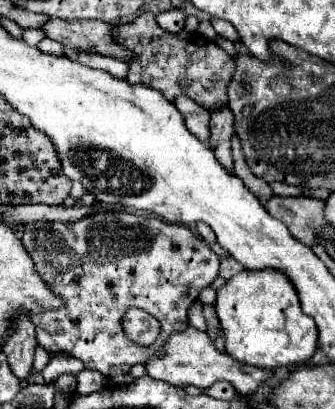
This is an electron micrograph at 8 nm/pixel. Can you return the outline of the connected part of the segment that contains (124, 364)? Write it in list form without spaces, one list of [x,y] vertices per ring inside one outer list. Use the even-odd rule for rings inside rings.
[[[108,212],[108,214],[96,214],[96,216],[82,218],[82,220],[74,222],[74,224],[36,222],[36,224],[26,224],[26,228],[22,228],[22,234],[20,234],[20,236],[22,236],[22,244],[24,244],[26,252],[30,254],[30,258],[32,258],[32,262],[34,262],[38,274],[40,274],[42,280],[50,286],[52,294],[56,294],[56,296],[62,300],[62,306],[60,306],[60,308],[48,308],[48,310],[44,310],[44,312],[38,312],[38,314],[32,314],[32,316],[30,316],[32,322],[34,322],[34,326],[36,326],[38,344],[40,344],[42,348],[46,348],[48,354],[56,354],[56,352],[70,354],[70,356],[82,360],[84,366],[86,366],[88,370],[98,370],[100,374],[106,374],[106,376],[110,376],[110,378],[116,376],[116,374],[122,374],[122,372],[126,374],[126,372],[128,372],[134,364],[138,364],[138,362],[144,364],[148,358],[152,358],[152,356],[164,346],[164,342],[168,340],[168,336],[172,336],[172,334],[176,334],[176,332],[184,332],[184,328],[188,328],[188,318],[186,318],[186,314],[188,314],[190,304],[198,298],[198,294],[200,294],[202,288],[210,286],[210,284],[218,278],[218,268],[220,268],[220,258],[218,258],[218,254],[216,254],[202,238],[198,238],[190,228],[186,228],[186,226],[182,226],[182,224],[168,224],[166,220],[152,218],[152,216],[142,216],[142,214]],[[132,306],[134,306],[134,308],[146,310],[148,314],[152,314],[152,316],[160,322],[162,332],[160,332],[160,336],[158,336],[158,342],[156,342],[156,344],[152,344],[152,346],[140,346],[140,344],[132,344],[130,340],[126,340],[126,336],[124,336],[124,332],[122,332],[122,318],[124,318],[126,310],[132,308]]]

